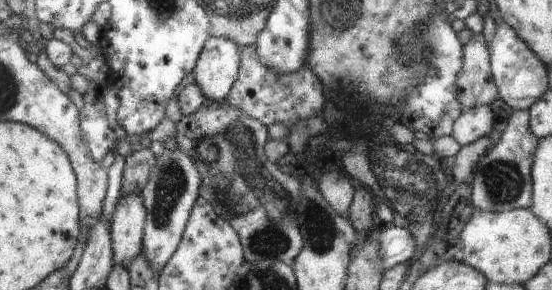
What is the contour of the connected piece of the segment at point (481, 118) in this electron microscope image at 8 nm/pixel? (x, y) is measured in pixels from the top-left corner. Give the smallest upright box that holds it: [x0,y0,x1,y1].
[452,105,496,146]

